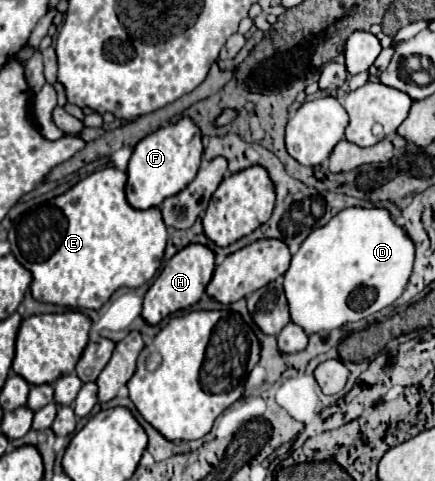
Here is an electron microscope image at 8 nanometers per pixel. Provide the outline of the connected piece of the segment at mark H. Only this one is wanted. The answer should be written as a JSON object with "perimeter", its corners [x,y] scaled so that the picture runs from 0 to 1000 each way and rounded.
{"perimeter":[[[432,509],[418,522],[409,522],[382,555],[368,563],[359,584],[345,593],[345,601],[331,613],[331,638],[326,638],[326,663],[340,676],[363,676],[377,659],[441,638],[469,609],[483,576],[492,563],[492,526],[474,509]]]}

